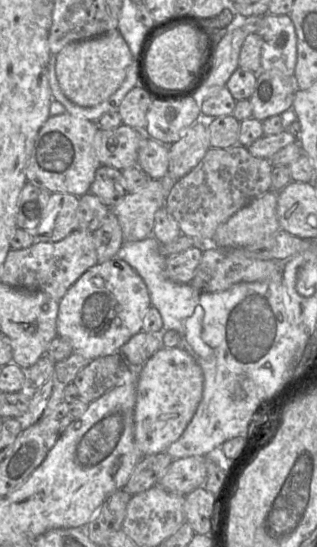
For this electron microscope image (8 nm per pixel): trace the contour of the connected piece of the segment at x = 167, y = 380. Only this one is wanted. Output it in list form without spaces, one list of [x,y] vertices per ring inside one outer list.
[[[183,347],[162,348],[138,368],[134,438],[143,456],[166,452],[181,437],[202,400],[203,389],[202,369]]]

